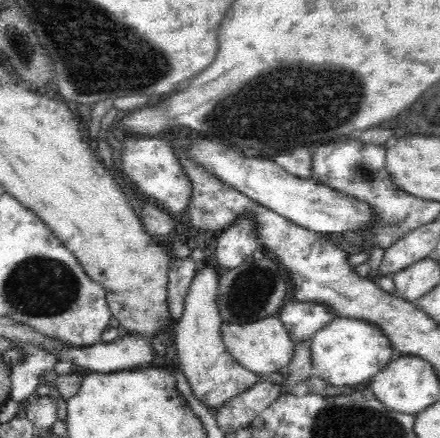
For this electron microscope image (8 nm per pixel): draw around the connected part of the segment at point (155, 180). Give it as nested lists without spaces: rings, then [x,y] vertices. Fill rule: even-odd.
[[[139,139],[131,147],[123,149],[123,169],[131,181],[153,201],[153,203],[169,215],[181,215],[187,209],[190,199],[189,178],[182,171],[181,162],[175,157],[170,143],[165,139]]]

